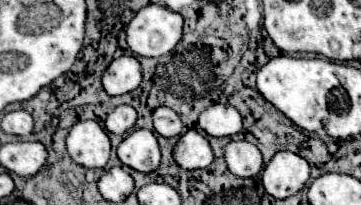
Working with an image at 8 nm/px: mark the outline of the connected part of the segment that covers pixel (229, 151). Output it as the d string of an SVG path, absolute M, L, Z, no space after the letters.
M230 141L224 147L228 171L236 177L254 177L262 169L262 155L254 143Z

